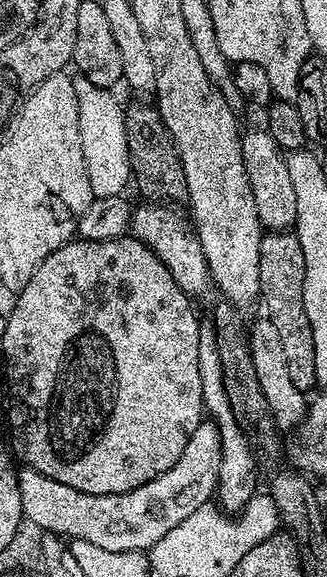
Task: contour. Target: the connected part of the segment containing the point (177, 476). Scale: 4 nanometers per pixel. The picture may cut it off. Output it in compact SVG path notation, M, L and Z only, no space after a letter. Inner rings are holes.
M203 419L192 431L192 439L188 439L188 447L184 447L175 465L168 467L164 475L156 475L156 479L144 483L144 487L127 493L88 495L76 491L76 487L64 487L64 483L56 483L56 479L48 479L40 471L22 467L17 470L22 516L29 524L31 521L39 525L39 530L50 530L65 539L96 543L96 547L104 547L106 551L148 551L172 527L184 523L192 511L211 504L218 487L221 458L218 427L213 420Z

